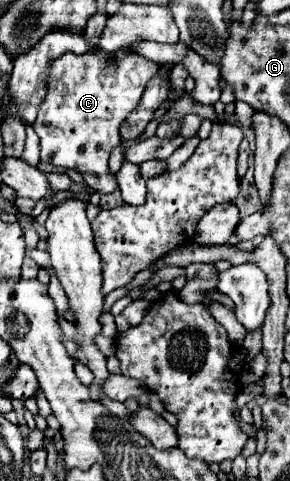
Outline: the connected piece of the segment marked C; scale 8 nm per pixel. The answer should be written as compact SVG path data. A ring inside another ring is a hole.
M96 50L82 56L66 52L56 58L50 66L46 96L34 120L42 162L80 170L86 184L96 192L114 192L118 184L108 170L110 152L122 144L120 126L140 104L144 86L156 72L156 64L132 52L126 52L126 56L98 56Z

